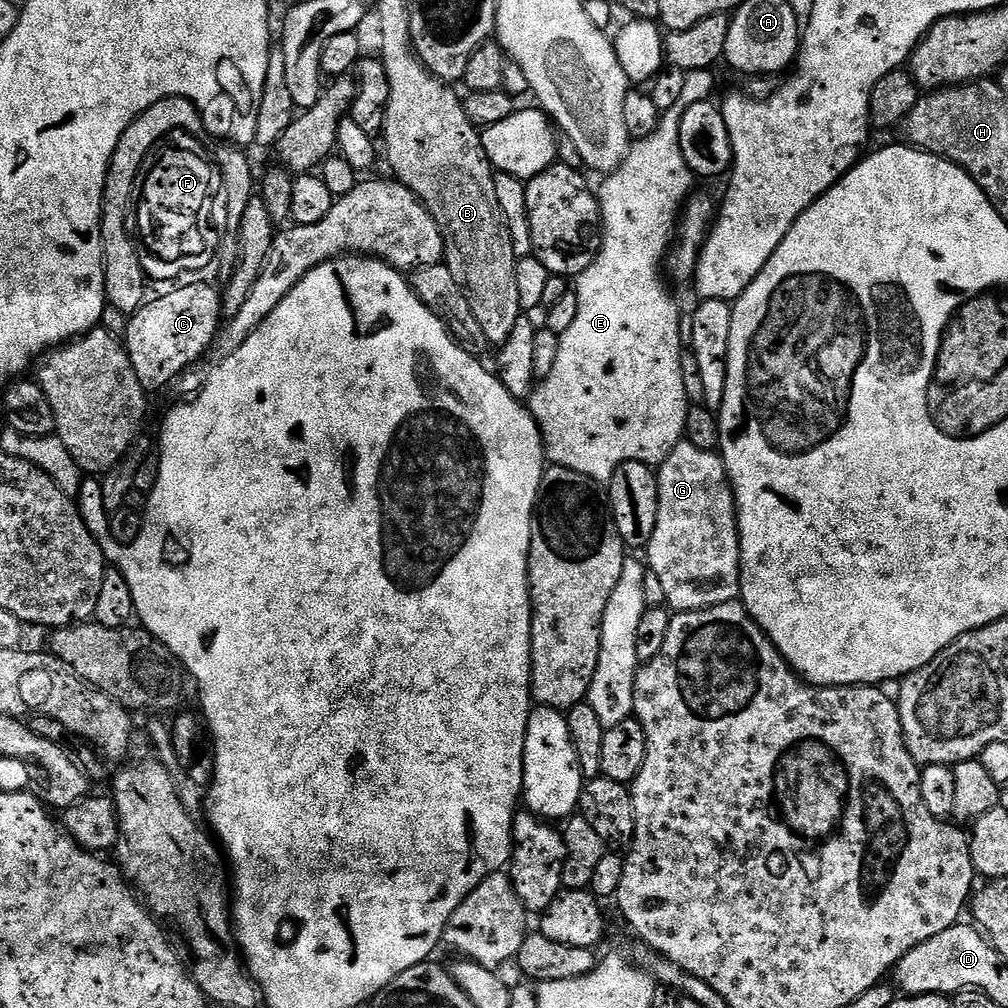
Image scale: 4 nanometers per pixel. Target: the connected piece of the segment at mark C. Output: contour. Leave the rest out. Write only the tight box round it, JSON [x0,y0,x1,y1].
[126,284,222,390]

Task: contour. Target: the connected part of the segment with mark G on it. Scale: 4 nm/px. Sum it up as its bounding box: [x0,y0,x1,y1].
[646,442,740,613]

